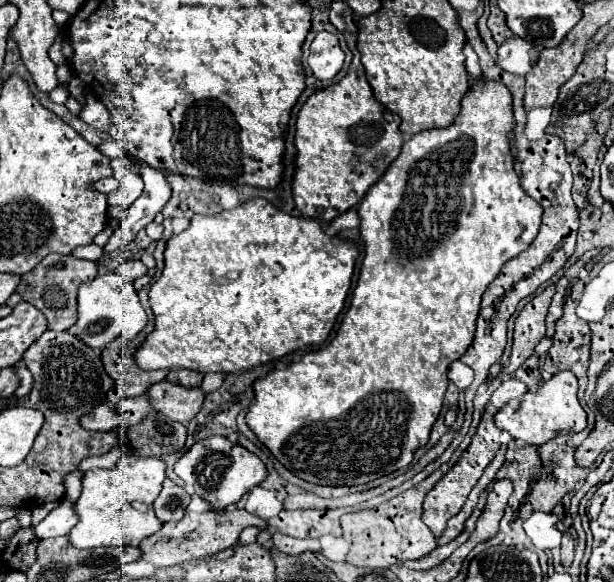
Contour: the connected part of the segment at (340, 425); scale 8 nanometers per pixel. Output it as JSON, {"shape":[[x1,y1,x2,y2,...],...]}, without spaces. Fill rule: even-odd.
{"shape":[[485,82,471,86,461,102,461,112,447,128,437,130,425,130,421,134,415,134,411,140,403,144,403,150,399,158,387,168,387,172,381,176,373,188,365,194,363,202,359,204,359,216,361,216,361,236,365,240,365,258,361,266,361,276,357,280,357,288,353,290,351,306,345,312,345,318,337,330,337,336,323,348,315,352,307,352,297,364,287,366,285,370,269,372,265,378,257,380,253,384,255,388,255,404,249,408,245,420,247,426,255,432,255,436,271,450,271,454,297,478,313,484,325,484,325,486,355,486,355,484,367,484,381,476,387,476,395,470,403,470,413,462,413,456,419,448,425,448,429,442,429,432,433,422,437,420,441,412,441,400,447,390,447,370,453,360,459,360,469,344,473,342,475,334,475,322,479,316,479,304,481,296,487,290,487,286,495,280,495,276,501,272,501,268,515,258,517,254,525,252,529,244,535,240,541,224,543,208,533,202,521,188,519,174,515,172,515,160,511,156,511,144,509,144,509,132,515,128,513,110,511,110,511,92,505,90,501,82]]}

